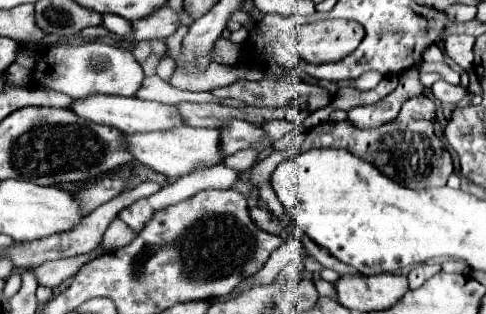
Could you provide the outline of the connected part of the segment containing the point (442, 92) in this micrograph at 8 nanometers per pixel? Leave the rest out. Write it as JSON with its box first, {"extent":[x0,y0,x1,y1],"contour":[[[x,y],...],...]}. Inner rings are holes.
{"extent":[431,81,467,105],"contour":[[[437,81],[433,87],[431,87],[433,95],[441,101],[441,103],[451,103],[451,105],[457,105],[465,95],[467,90],[463,89],[461,85],[449,85],[445,81]]]}

